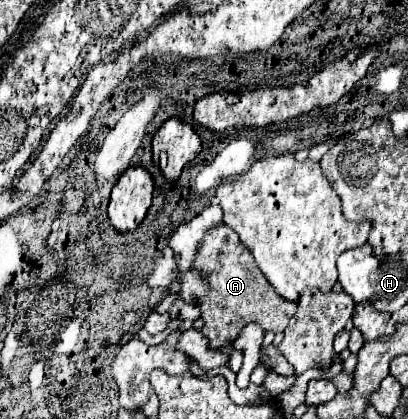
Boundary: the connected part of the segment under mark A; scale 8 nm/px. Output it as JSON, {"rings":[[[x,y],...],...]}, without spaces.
{"rings":[[[217,224],[211,232],[207,232],[193,260],[193,270],[203,272],[203,276],[207,276],[207,284],[211,284],[211,292],[207,292],[199,304],[203,318],[201,334],[209,340],[209,348],[231,344],[249,322],[257,322],[263,330],[283,332],[297,310],[295,302],[281,298],[271,288],[263,272],[257,268],[251,252],[247,252],[247,246],[225,224]]]}

